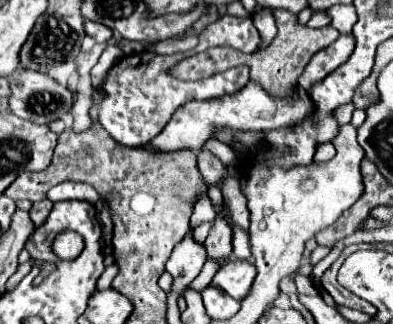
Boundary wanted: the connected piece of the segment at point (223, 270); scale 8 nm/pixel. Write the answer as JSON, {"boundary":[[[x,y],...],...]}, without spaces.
{"boundary":[[[231,259],[231,261],[227,261],[227,265],[219,267],[211,285],[225,291],[233,299],[241,301],[249,293],[255,275],[257,275],[257,271],[255,271],[253,263]]]}

